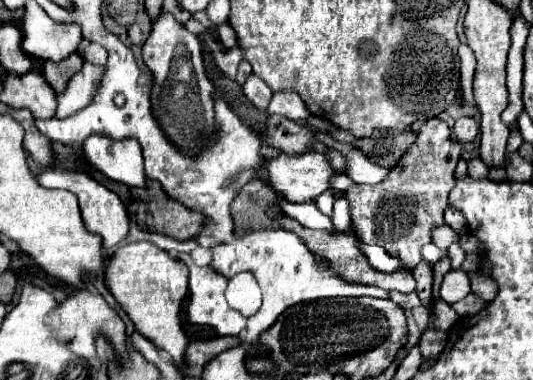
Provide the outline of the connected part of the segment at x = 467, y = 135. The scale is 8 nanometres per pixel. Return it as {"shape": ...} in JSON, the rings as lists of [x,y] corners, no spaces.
{"shape":[[[460,117],[460,119],[456,119],[452,131],[454,131],[454,139],[464,145],[464,143],[470,143],[476,137],[478,129],[480,127],[472,117]]]}

